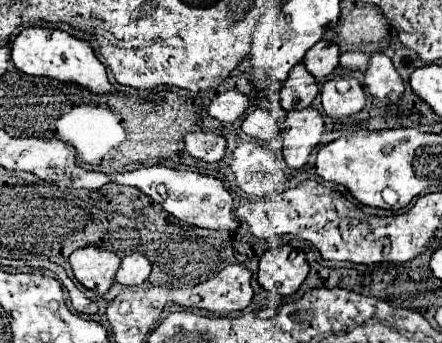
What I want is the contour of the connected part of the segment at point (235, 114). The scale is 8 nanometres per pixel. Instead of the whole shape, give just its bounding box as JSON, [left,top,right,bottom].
[208,90,248,124]

